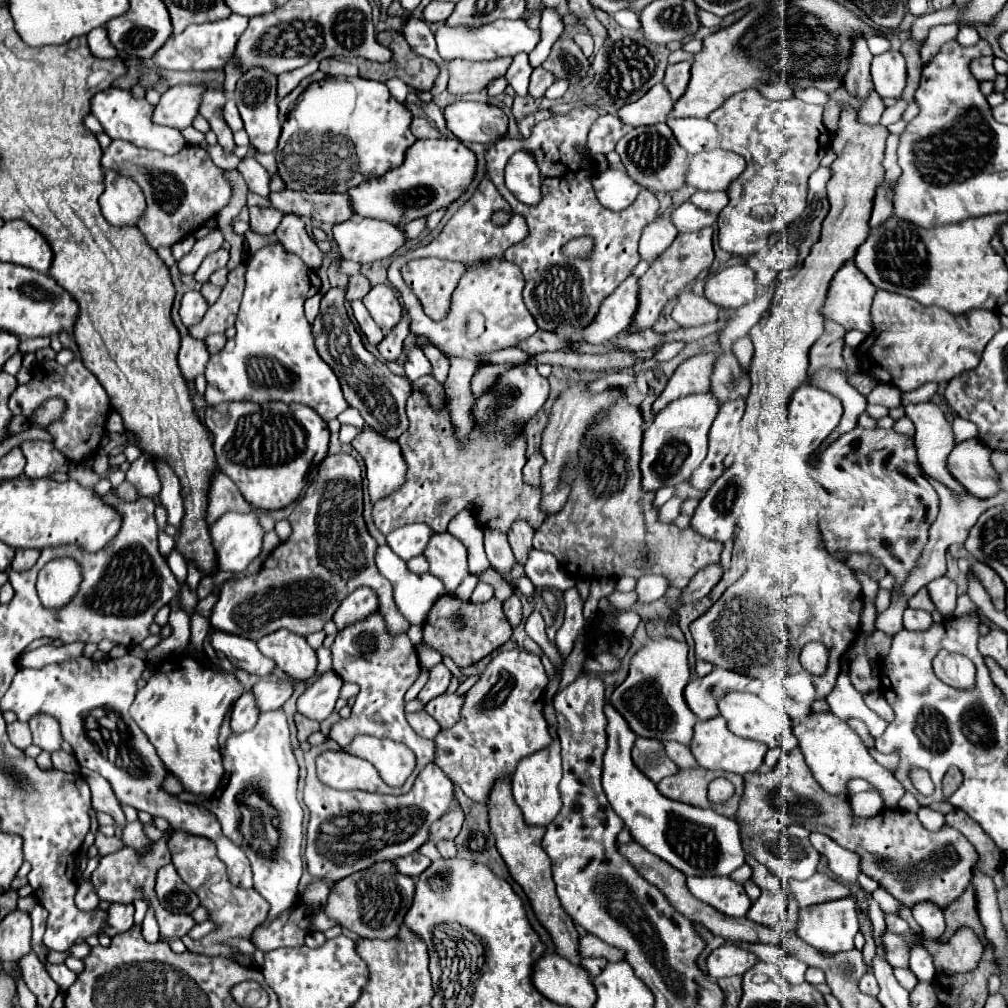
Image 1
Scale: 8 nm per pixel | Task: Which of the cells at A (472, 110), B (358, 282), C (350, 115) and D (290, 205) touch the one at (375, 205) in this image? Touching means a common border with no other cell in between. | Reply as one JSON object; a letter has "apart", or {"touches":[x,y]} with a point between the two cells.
{"A":{"touches":[456,138]},"B":"apart","C":{"touches":[385,173]},"D":{"touches":[349,204]}}

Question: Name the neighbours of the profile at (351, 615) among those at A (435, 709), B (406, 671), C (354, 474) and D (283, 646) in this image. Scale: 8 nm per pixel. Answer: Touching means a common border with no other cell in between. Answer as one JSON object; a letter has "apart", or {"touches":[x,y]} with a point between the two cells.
{"A":"apart","B":{"touches":[358,622]},"C":{"touches":[357,589]},"D":"apart"}

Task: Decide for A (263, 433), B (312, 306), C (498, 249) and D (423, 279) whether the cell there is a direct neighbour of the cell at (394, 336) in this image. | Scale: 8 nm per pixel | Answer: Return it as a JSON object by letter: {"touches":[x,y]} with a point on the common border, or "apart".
{"A":"apart","B":"apart","C":{"touches":[408,319]},"D":"apart"}

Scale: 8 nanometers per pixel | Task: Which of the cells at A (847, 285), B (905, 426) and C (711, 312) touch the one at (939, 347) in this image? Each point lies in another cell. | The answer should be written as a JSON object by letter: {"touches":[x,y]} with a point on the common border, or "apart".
{"A":{"touches":[870,312]},"B":"apart","C":"apart"}

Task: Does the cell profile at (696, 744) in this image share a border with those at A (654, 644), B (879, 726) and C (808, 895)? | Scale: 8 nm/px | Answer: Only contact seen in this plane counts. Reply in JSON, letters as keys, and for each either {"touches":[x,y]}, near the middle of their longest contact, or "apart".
{"A":{"touches":[691,732]},"B":"apart","C":"apart"}

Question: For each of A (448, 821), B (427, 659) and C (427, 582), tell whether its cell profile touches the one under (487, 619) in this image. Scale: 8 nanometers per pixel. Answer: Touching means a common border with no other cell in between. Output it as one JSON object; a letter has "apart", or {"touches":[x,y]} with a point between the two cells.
{"A":"apart","B":{"touches":[432,647]},"C":{"touches":[432,606]}}

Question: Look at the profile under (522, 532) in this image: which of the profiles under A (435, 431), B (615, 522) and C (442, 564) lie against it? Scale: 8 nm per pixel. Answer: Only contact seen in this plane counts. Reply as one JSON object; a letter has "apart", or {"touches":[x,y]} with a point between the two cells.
{"A":{"touches":[522,518]},"B":{"touches":[533,537]},"C":"apart"}

